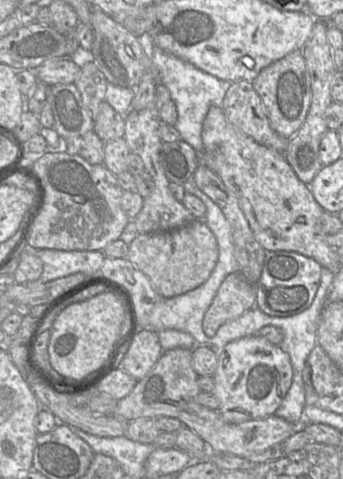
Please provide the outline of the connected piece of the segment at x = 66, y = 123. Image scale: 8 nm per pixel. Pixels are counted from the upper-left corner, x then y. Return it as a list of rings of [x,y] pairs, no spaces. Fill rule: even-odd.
[[[74,83],[48,86],[47,98],[51,104],[54,126],[59,137],[76,138],[93,130],[94,122]]]

